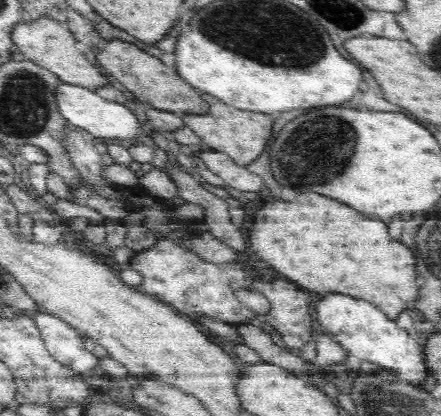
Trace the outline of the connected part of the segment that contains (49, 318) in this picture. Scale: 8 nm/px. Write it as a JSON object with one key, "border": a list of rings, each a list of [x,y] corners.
{"border":[[[46,310],[32,313],[32,318],[45,348],[57,362],[80,374],[98,368],[98,358],[85,349],[82,336],[66,321]]]}

